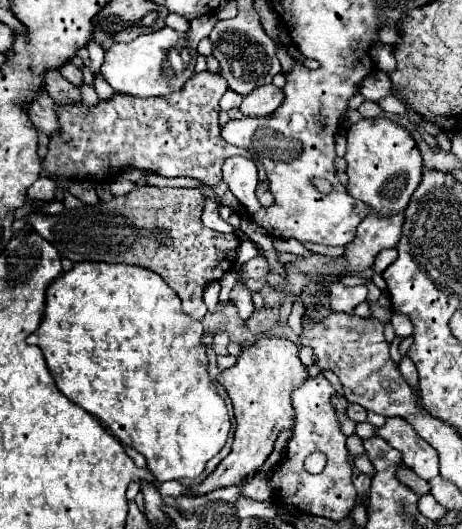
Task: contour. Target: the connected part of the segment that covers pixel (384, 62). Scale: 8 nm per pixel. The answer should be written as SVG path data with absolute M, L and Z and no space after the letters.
M372 46L370 56L380 70L384 70L388 74L396 70L396 60L392 56L392 46Z

